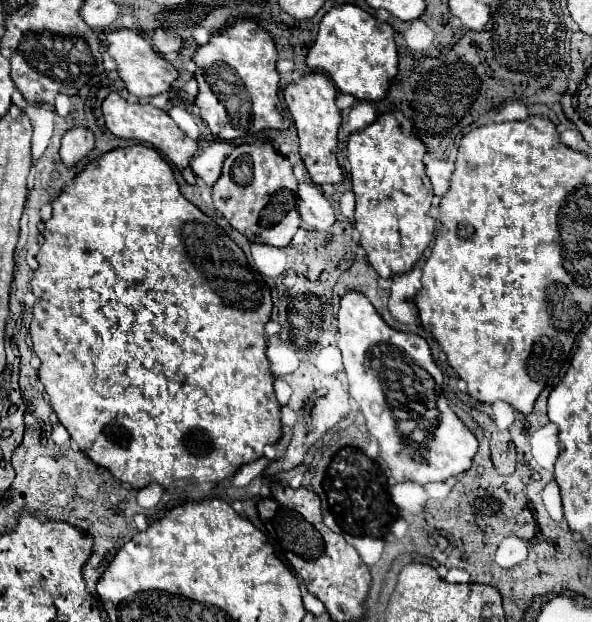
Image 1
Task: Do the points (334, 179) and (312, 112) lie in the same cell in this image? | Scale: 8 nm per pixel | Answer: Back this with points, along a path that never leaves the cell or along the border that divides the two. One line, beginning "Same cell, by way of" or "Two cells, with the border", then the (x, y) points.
Same cell, by way of (332, 165), (314, 152)

